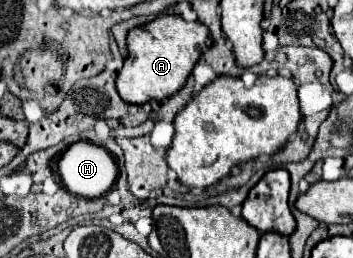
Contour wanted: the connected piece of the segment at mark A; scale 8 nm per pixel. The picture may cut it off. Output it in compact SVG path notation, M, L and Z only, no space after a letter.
M158 16L128 32L128 58L116 78L116 90L128 104L146 104L174 96L190 76L194 64L206 48L208 28L200 22L186 22L180 16Z

